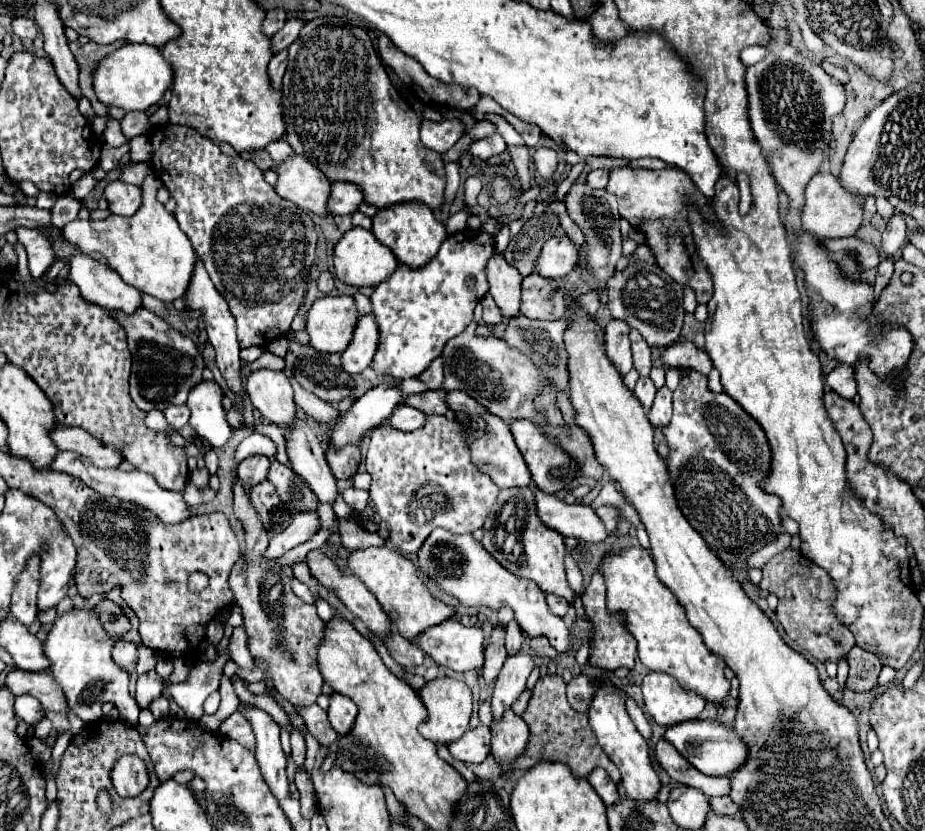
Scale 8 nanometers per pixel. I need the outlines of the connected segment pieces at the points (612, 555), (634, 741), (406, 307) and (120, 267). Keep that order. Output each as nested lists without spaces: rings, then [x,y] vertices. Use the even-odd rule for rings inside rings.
[[[639,546],[607,550],[603,552],[599,570],[607,586],[607,612],[623,614],[625,628],[637,640],[637,652],[643,666],[655,672],[667,672],[687,690],[695,690],[705,700],[721,704],[729,694],[729,680],[723,674],[725,662],[719,660],[719,656],[713,656],[701,634],[689,624],[685,608],[673,592],[659,582],[649,550]]]
[[[603,680],[599,686],[595,686],[595,698],[589,708],[589,720],[591,720],[593,732],[599,740],[599,746],[609,756],[609,760],[619,768],[619,772],[623,776],[621,784],[627,792],[627,798],[639,800],[639,802],[657,800],[659,790],[661,790],[661,780],[651,766],[651,760],[647,754],[647,742],[637,732],[633,720],[629,718],[629,714],[625,710],[625,694],[619,688],[615,688],[609,680]]]
[[[467,228],[447,236],[447,240],[439,248],[439,254],[427,266],[417,270],[399,266],[387,280],[383,280],[371,294],[373,314],[377,318],[379,332],[381,332],[379,348],[371,366],[381,374],[387,374],[391,378],[401,378],[401,380],[415,378],[421,372],[425,372],[425,368],[443,352],[443,346],[447,344],[447,340],[461,334],[467,328],[467,324],[473,320],[473,310],[477,302],[489,290],[489,284],[485,278],[485,266],[493,252],[495,252],[495,240],[491,234],[483,230]],[[469,278],[475,278],[473,288],[467,284]]]
[[[149,174],[143,182],[143,204],[133,216],[109,216],[105,220],[73,220],[63,228],[63,238],[79,248],[81,254],[101,252],[105,264],[115,270],[127,284],[155,296],[163,302],[185,298],[195,270],[195,250],[191,240],[179,228],[175,216],[155,200],[161,180]]]

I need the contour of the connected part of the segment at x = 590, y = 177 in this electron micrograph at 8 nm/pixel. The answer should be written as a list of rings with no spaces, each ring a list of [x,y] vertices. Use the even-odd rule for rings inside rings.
[[[591,170],[587,174],[587,182],[593,188],[605,188],[607,186],[607,178],[609,178],[609,172],[607,170]]]

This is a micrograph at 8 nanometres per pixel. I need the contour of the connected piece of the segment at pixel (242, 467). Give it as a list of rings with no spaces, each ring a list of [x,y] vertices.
[[[253,454],[243,462],[239,462],[237,474],[243,480],[243,486],[251,488],[253,484],[259,484],[259,480],[265,480],[269,472],[269,464],[271,464],[269,458],[263,454]]]

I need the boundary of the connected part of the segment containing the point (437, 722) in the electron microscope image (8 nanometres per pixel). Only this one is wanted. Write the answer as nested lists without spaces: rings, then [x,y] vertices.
[[[435,678],[415,690],[427,708],[427,722],[421,724],[421,734],[435,744],[451,744],[463,736],[471,718],[471,690],[467,684],[453,678]]]

